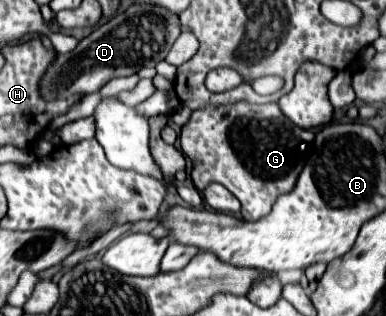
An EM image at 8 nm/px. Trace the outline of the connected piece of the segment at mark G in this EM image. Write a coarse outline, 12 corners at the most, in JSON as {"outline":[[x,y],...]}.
{"outline":[[274,104],[198,108],[180,128],[198,190],[244,220],[294,188],[314,134]]}

